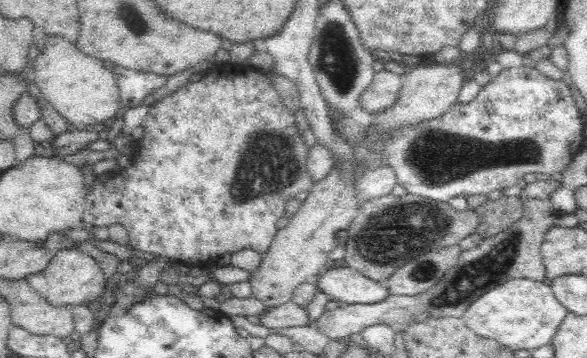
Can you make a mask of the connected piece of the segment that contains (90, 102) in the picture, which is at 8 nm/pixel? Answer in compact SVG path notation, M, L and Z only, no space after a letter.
M48 37L44 52L31 62L29 71L44 100L78 131L101 128L107 119L118 116L121 100L116 78L102 60L88 57L60 37Z

